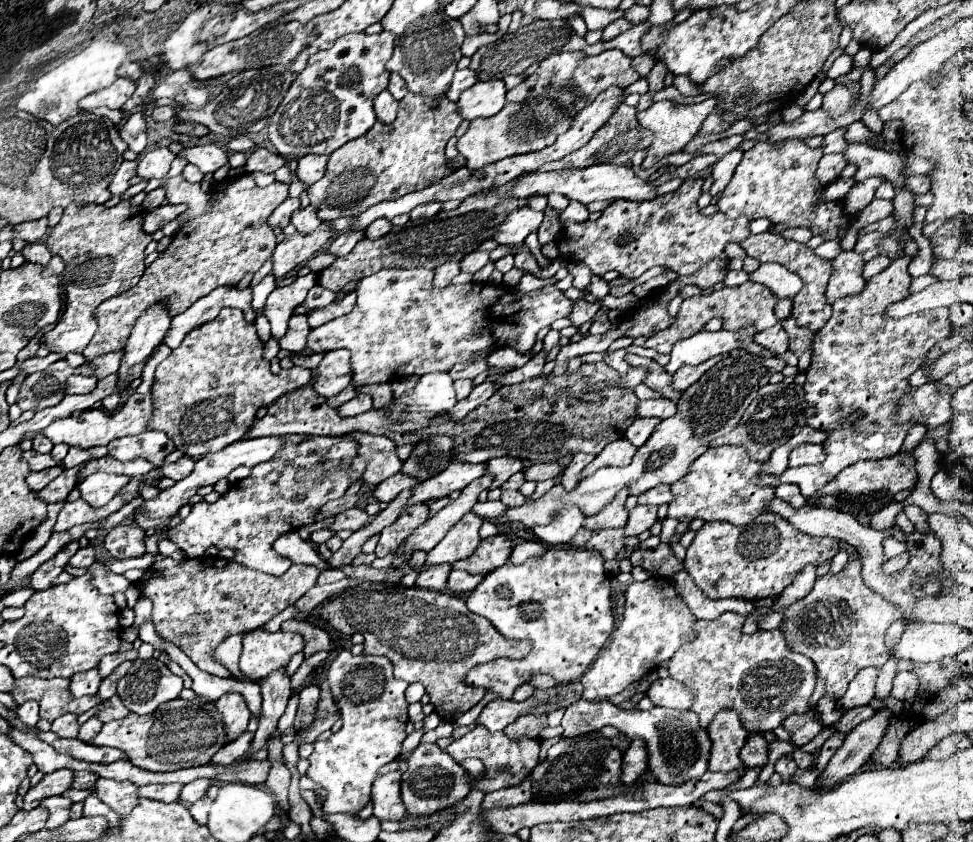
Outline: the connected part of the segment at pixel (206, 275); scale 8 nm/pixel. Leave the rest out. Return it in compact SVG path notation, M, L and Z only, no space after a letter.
M177 174L173 178L165 178L161 188L165 188L167 202L187 204L183 216L177 218L181 220L181 226L173 234L171 244L159 252L159 258L145 270L135 288L105 300L97 308L95 314L99 328L83 350L87 360L97 354L123 348L135 320L153 304L165 304L169 316L175 316L201 296L213 292L217 286L237 286L245 274L257 272L277 246L267 218L287 198L287 184L273 182L267 188L259 188L251 176L241 174L215 182L209 192L203 192L201 184L191 184L183 178L183 174Z

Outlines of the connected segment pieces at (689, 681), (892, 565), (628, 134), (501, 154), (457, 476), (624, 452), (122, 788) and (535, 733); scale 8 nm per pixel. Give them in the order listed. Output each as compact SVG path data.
M733 612L721 614L717 620L697 620L693 624L695 630L695 640L689 644L683 644L677 654L669 660L669 676L687 684L695 692L695 702L691 706L693 712L699 716L699 724L703 728L709 726L713 720L715 712L719 708L733 708L739 712L743 726L749 732L771 732L783 724L783 720L795 712L807 712L809 698L815 688L815 664L803 656L795 654L789 650L785 636L779 630L767 632L767 630L757 630L751 636L745 636L741 632L745 618Z
M907 551L899 554L898 556L892 558L885 564L885 572L887 574L895 574L899 568L903 568L903 566L906 566L909 561L909 554Z
M621 104L615 114L609 118L609 122L599 128L595 132L595 136L579 150L571 152L567 158L563 160L557 160L557 162L547 162L539 168L539 172L553 172L553 170L563 170L563 168L589 168L589 166L595 166L595 164L625 164L633 158L633 154L639 150L645 150L653 144L653 136L651 132L643 130L643 128L637 128L637 120L635 120L635 114L637 110L627 106L627 104Z
M547 100L545 104L541 102L507 102L505 108L489 118L477 118L471 122L469 130L459 138L457 142L457 150L459 154L467 160L467 168L469 170L479 170L487 164L495 164L507 156L515 156L515 154L525 154L531 150L541 150L545 146L551 146L555 142L555 138L565 132L571 126L573 118L565 118L561 116L559 108Z
M451 462L447 470L443 470L439 476L433 476L431 480L425 480L411 488L411 500L407 500L403 512L419 502L431 502L443 496L449 496L455 490L463 490L467 484L471 484L475 478L485 474L485 464L471 464L471 462Z
M615 440L615 442L609 442L601 454L595 456L593 462L589 462L585 466L585 472L581 474L581 478L593 474L597 468L603 468L603 466L627 466L635 454L635 446L627 440Z
M99 778L95 792L105 804L109 804L121 816L127 816L127 812L131 812L131 808L139 804L139 786L129 780L117 782L109 778Z
M525 714L519 716L513 724L509 724L505 728L505 734L509 738L519 738L519 736L527 736L527 738L539 738L539 732L547 726L547 716L535 716L535 714Z

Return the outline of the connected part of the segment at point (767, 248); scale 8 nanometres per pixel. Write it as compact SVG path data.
M761 232L761 234L751 234L747 240L739 242L739 246L747 252L749 258L757 258L759 262L779 262L783 264L787 270L795 272L801 280L803 280L803 288L799 290L799 294L793 298L793 318L797 320L799 326L811 328L813 332L821 330L825 326L825 322L831 316L831 304L825 298L825 288L829 282L829 276L833 272L831 260L823 260L819 258L807 244L799 244L795 240L785 240L779 234L773 232Z

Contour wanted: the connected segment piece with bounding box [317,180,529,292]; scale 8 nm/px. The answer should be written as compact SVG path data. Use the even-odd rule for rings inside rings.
M513 180L507 186L501 186L497 190L469 196L453 212L439 212L433 218L407 222L401 228L393 228L387 236L383 236L379 240L363 238L361 242L357 242L357 246L347 256L339 256L329 268L319 272L317 282L327 290L339 292L339 290L343 290L343 286L347 282L361 280L383 268L397 268L397 266L401 266L401 268L415 268L415 266L437 268L449 260L459 262L469 252L475 252L485 240L493 238L497 226L507 218L507 214L511 210L523 208L525 204L529 204L529 198L507 196L511 192L511 188L515 188L517 182L519 180Z

